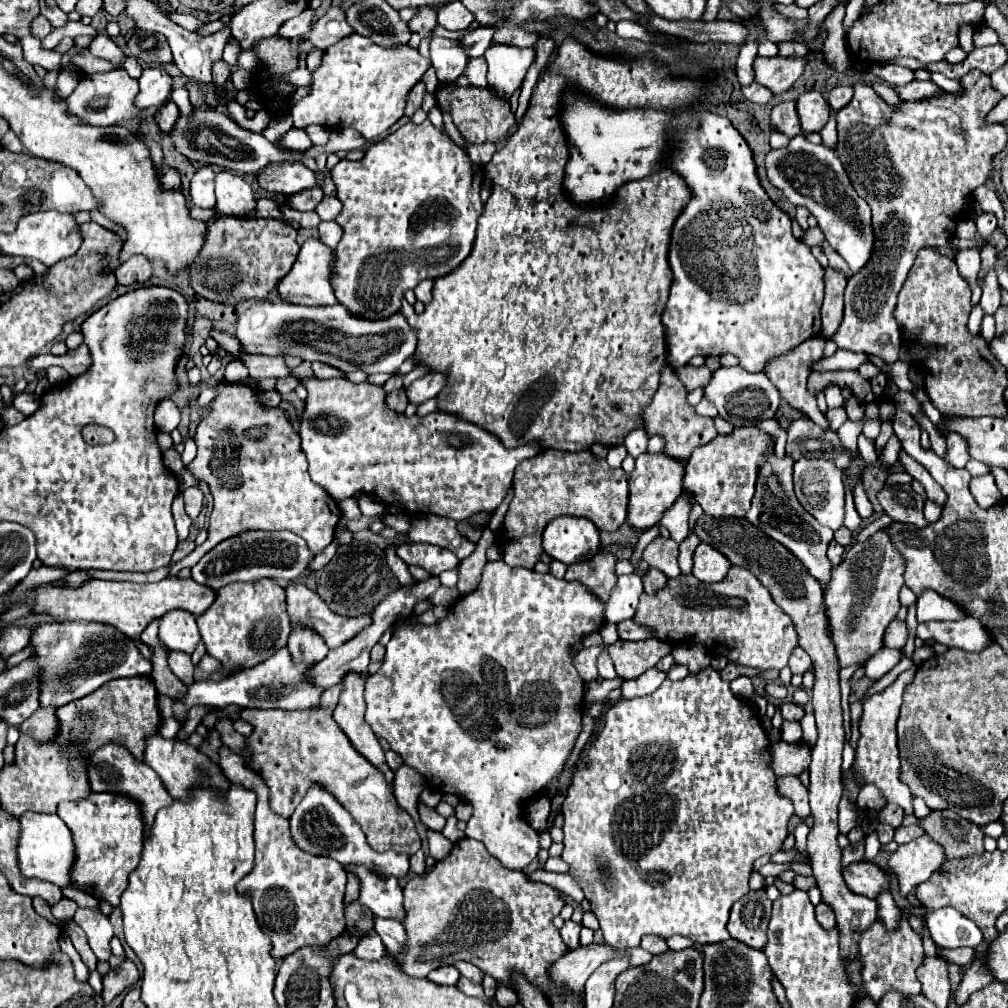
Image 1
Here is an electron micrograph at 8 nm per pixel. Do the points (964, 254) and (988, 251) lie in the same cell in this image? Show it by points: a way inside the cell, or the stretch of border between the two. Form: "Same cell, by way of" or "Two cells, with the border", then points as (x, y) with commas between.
Two cells, with the border (979, 248), (979, 253), (981, 257), (981, 269), (979, 271), (978, 281), (980, 287), (982, 287)

